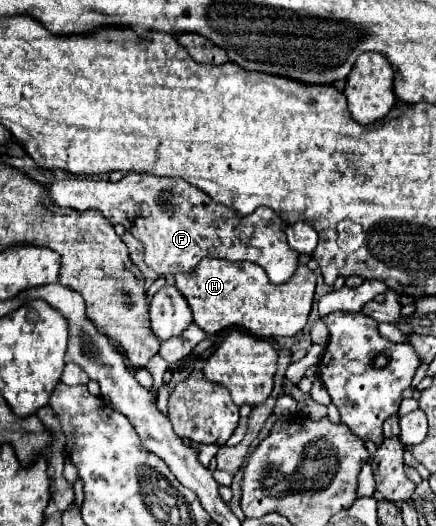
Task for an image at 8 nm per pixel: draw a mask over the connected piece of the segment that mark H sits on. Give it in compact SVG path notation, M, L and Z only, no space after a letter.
M209 258L201 260L193 272L177 274L175 286L187 298L193 310L193 322L207 334L215 334L227 326L239 326L259 338L293 336L307 324L315 292L315 274L307 266L299 266L289 282L273 286L265 270L253 262Z

